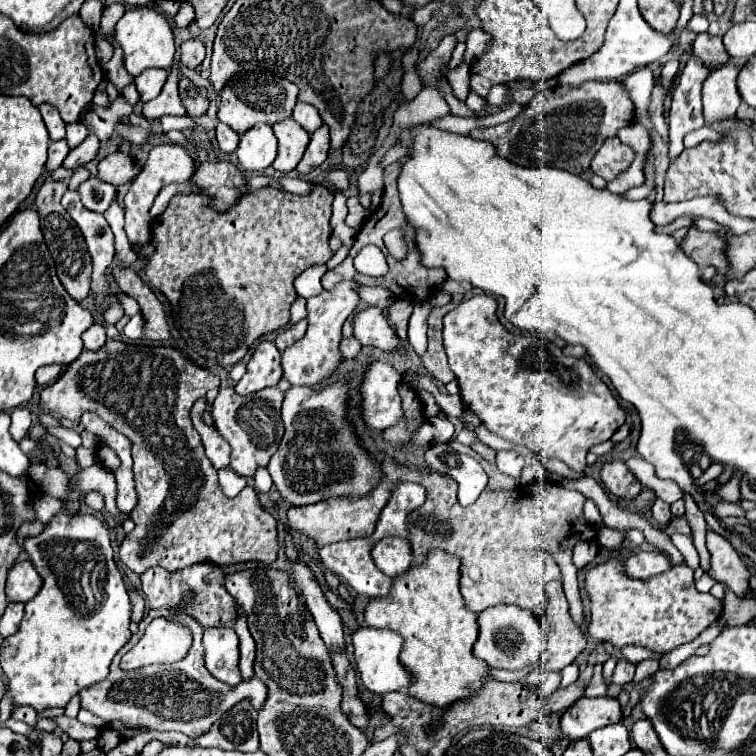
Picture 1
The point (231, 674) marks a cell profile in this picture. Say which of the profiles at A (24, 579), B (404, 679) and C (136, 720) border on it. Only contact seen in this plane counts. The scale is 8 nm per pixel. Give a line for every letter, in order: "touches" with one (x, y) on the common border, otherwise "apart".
A: apart
B: apart
C: touches (209, 670)

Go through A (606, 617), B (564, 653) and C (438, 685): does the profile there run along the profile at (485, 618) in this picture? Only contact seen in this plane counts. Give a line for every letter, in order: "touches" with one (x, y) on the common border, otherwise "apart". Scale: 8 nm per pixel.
A: apart
B: touches (545, 638)
C: touches (475, 642)

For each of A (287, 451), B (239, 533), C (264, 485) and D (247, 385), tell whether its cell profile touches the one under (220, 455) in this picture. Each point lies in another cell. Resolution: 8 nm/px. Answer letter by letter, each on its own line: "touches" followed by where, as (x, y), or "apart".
A: apart
B: touches (200, 435)
C: apart
D: apart

